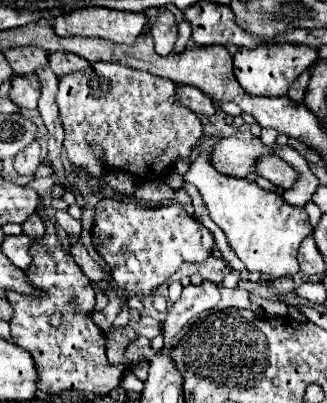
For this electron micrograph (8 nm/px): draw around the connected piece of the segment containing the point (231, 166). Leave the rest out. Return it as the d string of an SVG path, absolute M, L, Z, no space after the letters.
M240 130L230 138L222 138L212 148L212 160L218 172L236 178L252 174L256 160L266 154L272 154L272 150L264 146L260 138L252 136L250 130Z

